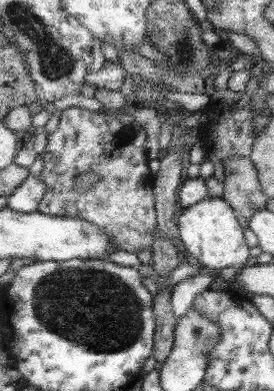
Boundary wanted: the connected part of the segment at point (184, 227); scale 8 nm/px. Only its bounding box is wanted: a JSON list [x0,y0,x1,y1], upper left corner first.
[178,196,255,270]

